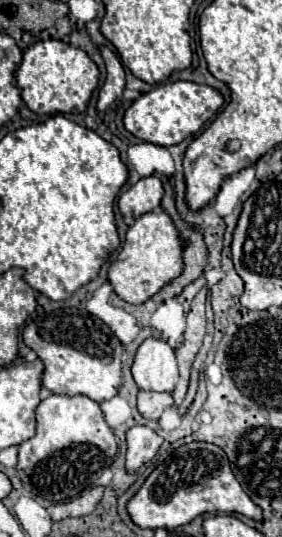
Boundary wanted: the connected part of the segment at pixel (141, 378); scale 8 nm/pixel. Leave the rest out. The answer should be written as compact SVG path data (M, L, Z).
M148 338L136 352L132 376L140 390L172 392L178 382L174 350L166 340Z

